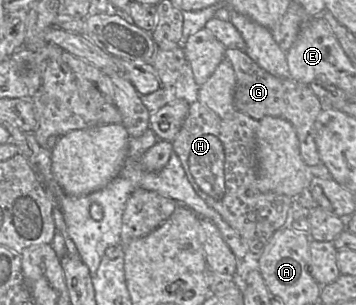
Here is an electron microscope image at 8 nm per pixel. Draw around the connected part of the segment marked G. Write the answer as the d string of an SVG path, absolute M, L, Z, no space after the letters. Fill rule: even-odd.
M226 48L225 58L231 63L236 77L234 94L236 109L256 120L272 116L289 121L298 136L302 159L307 166L318 165L321 160L314 140L314 124L324 109L321 99L309 84L295 81L290 77L274 76L261 68L244 51L238 49Z

